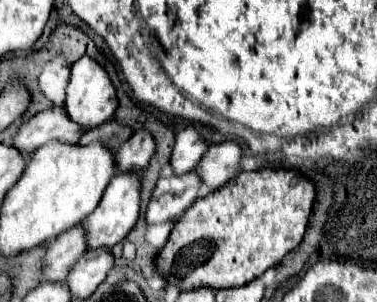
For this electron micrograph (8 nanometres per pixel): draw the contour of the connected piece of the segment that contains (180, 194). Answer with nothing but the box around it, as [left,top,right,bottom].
[147,171,203,225]

